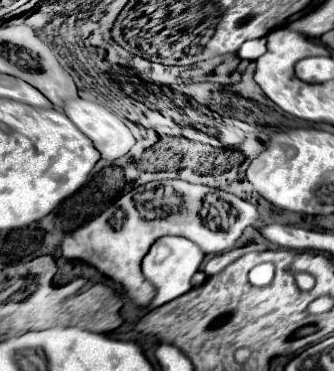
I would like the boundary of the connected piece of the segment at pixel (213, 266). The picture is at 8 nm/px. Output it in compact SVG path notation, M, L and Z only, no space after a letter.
M248 245L248 247L242 247L242 249L232 249L232 251L228 251L228 253L216 255L216 257L212 257L212 259L204 265L204 273L206 273L208 277L220 273L226 265L230 265L232 261L236 261L238 257L242 257L242 255L248 253L248 251L254 251L254 245Z

